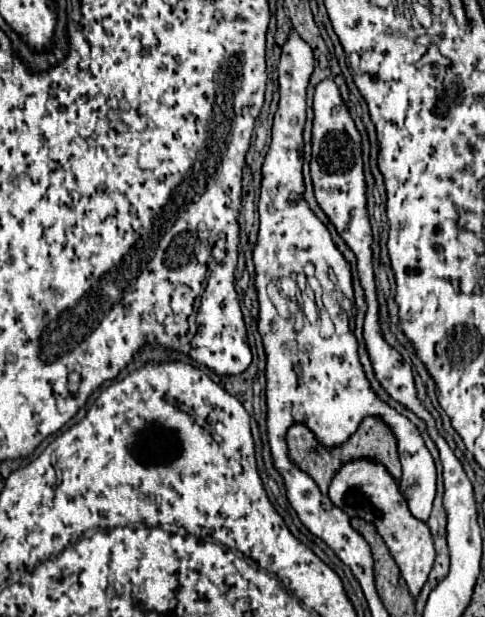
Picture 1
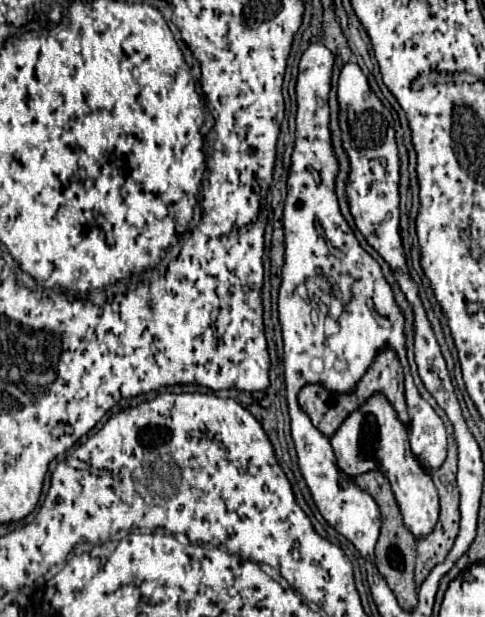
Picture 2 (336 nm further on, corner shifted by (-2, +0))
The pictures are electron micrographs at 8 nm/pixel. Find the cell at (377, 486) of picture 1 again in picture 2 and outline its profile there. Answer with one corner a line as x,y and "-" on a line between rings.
373,394
369,402
363,402
357,410
353,410
353,414
349,414
349,418
345,418
345,422
339,426
337,434
331,436
331,446
335,450
339,468
347,476
381,470
389,478
405,526
415,538
423,538
433,530
439,516
437,488
431,474
417,462
417,458
413,458
413,452
409,456
411,446
407,426
397,418
397,412
393,406
389,406
389,400
383,394

